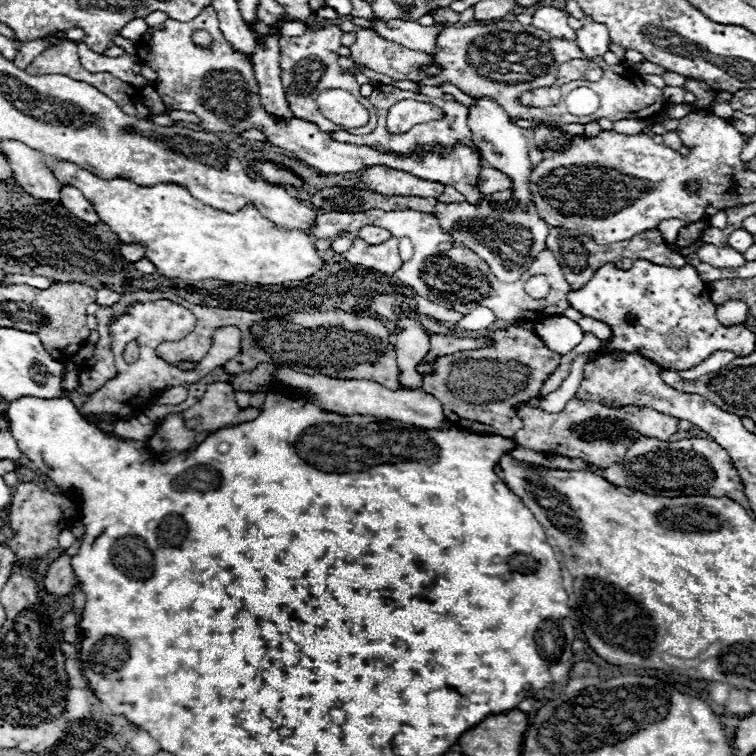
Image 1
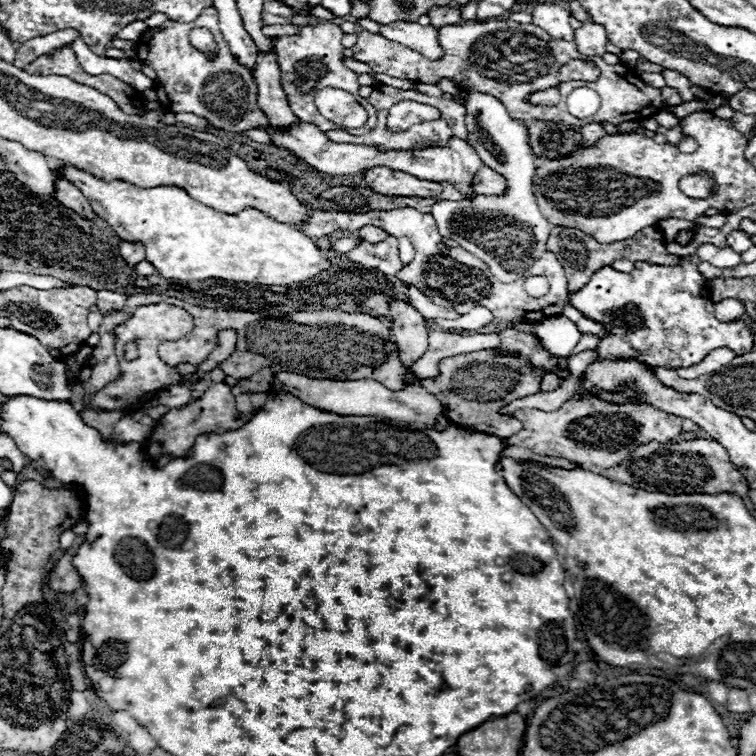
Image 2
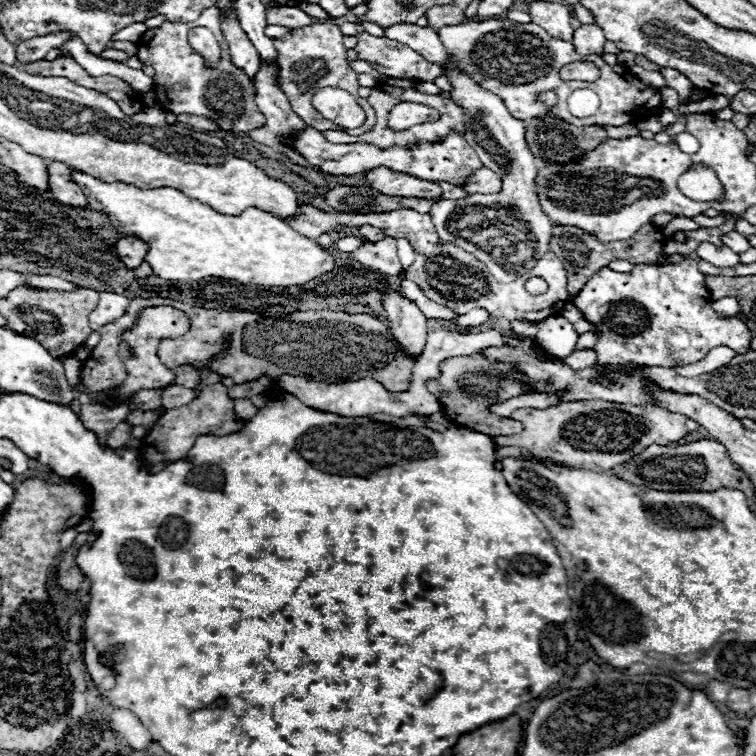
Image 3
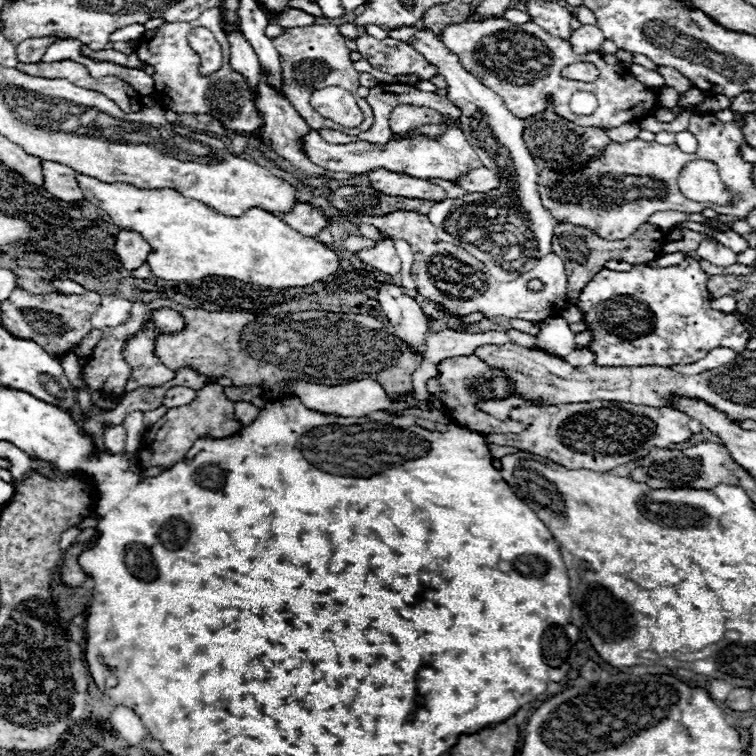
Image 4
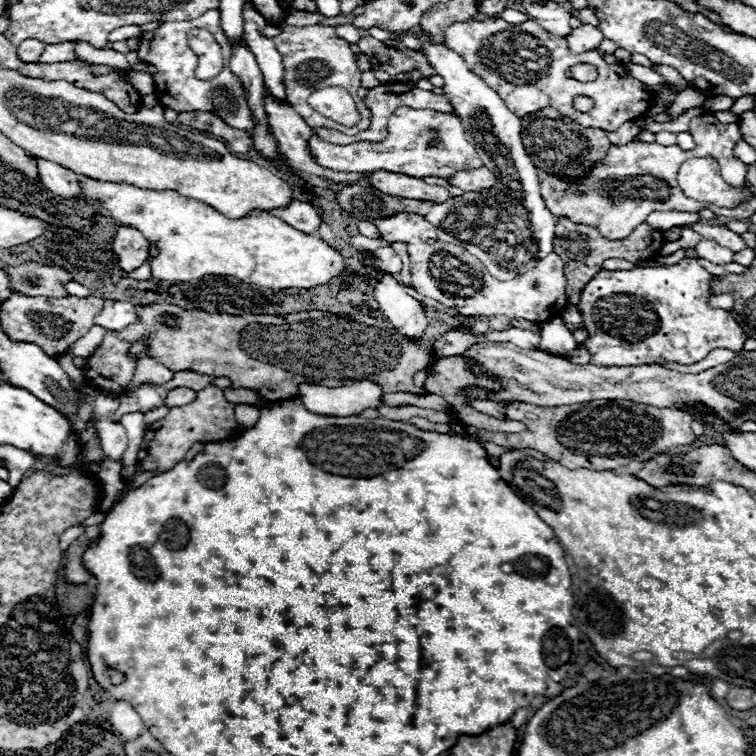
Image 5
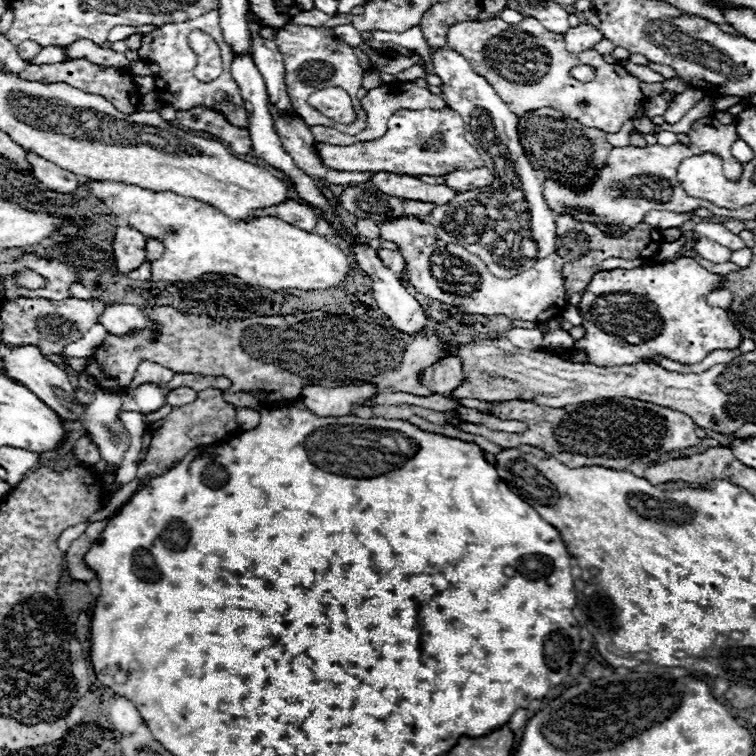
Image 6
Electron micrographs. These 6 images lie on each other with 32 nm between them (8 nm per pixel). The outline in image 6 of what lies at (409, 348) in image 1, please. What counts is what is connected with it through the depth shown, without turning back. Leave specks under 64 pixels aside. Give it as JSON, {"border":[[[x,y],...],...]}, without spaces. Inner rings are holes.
{"border":[[[354,246],[354,252],[360,262],[360,268],[372,278],[372,290],[374,290],[374,300],[378,302],[378,308],[386,314],[386,318],[394,324],[394,328],[400,332],[408,332],[410,336],[420,334],[426,328],[426,316],[424,316],[424,310],[418,304],[418,300],[406,292],[406,288],[400,284],[400,280],[394,276],[394,272],[384,268],[384,264],[380,262],[380,258],[376,256],[374,250],[370,250],[368,246]]]}

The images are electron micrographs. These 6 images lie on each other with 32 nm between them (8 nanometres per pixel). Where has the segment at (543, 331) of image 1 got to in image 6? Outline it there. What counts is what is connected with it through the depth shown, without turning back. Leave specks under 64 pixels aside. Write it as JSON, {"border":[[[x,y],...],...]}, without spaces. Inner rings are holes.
{"border":[[[552,318],[544,324],[548,326],[548,332],[544,334],[544,340],[542,340],[540,348],[548,350],[548,352],[570,352],[570,350],[574,350],[574,344],[576,344],[574,338],[566,330],[560,328],[558,320]]]}

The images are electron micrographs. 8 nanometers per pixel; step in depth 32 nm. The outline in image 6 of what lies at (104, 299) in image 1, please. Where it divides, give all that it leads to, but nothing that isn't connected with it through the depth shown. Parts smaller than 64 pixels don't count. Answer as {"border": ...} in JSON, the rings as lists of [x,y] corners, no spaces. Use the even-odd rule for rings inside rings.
{"border":[[[106,304],[98,324],[102,324],[112,334],[124,334],[134,326],[148,326],[144,314],[132,304]]]}

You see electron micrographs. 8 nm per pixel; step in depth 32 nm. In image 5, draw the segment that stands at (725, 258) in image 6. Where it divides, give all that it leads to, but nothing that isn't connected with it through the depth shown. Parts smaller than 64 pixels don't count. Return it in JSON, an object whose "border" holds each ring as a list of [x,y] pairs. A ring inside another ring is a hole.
{"border":[[[700,240],[696,246],[696,254],[698,258],[704,258],[712,264],[730,264],[734,262],[734,252],[730,252],[730,248],[724,248],[712,240]]]}

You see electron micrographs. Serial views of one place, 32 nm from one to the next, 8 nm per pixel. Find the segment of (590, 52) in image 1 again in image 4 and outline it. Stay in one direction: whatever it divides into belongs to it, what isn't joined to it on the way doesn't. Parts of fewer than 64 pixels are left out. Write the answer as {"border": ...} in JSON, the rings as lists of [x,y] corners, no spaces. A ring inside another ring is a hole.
{"border":[[[584,24],[580,26],[578,30],[572,32],[570,36],[570,44],[572,44],[572,50],[576,54],[588,54],[588,52],[600,52],[602,50],[602,42],[604,42],[604,34],[598,26],[590,26],[590,24]]]}

